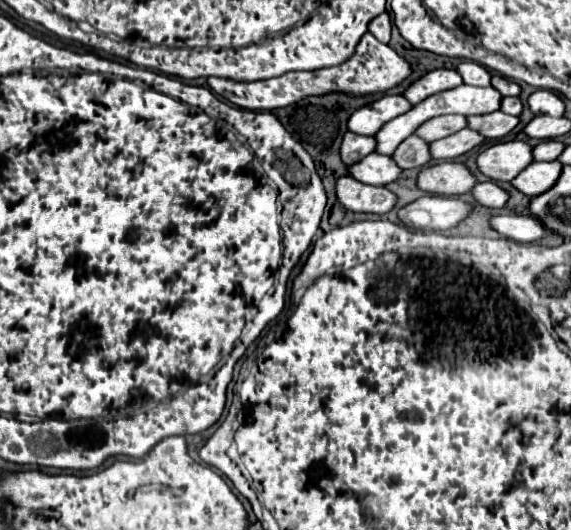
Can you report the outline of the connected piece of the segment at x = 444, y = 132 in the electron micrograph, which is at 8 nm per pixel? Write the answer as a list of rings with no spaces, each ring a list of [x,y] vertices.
[[[449,114],[449,116],[439,116],[439,118],[433,118],[433,120],[427,120],[417,130],[417,136],[421,136],[425,142],[435,142],[435,140],[447,138],[453,132],[459,132],[463,128],[467,128],[467,118],[457,116],[457,114]]]

